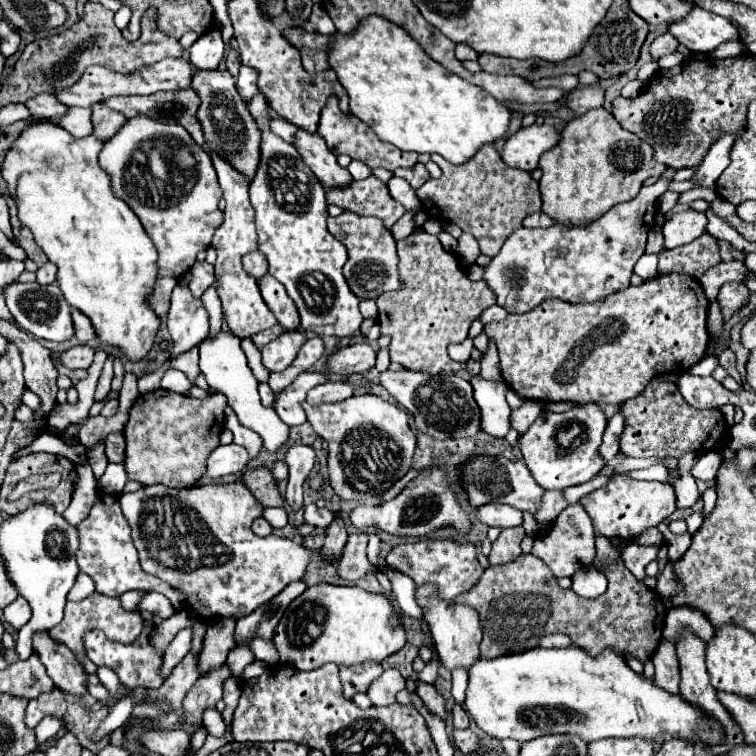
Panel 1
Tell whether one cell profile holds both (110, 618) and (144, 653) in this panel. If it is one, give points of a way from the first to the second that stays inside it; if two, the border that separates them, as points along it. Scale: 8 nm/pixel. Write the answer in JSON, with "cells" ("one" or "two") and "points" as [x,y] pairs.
{"cells":"two","points":[[86,657],[85,633],[92,630],[101,630],[111,641],[131,644],[142,636],[144,621]]}

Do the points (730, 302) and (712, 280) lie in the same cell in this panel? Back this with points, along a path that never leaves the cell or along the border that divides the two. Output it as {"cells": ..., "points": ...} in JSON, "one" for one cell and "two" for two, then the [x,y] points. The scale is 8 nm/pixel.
{"cells":"two","points":[[717,300],[717,295],[719,295],[719,291],[723,283],[729,281],[743,282]]}

